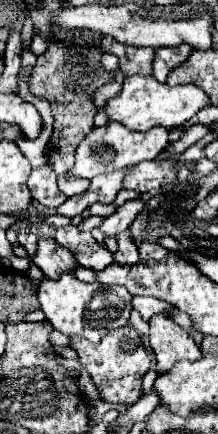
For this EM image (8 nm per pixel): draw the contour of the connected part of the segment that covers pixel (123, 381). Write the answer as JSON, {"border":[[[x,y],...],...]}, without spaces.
{"border":[[[126,325],[116,331],[108,331],[98,345],[88,343],[84,337],[72,337],[72,347],[78,351],[82,367],[88,369],[94,385],[98,387],[102,399],[112,403],[134,405],[142,393],[142,377],[150,369],[150,357],[142,347],[142,341],[134,327]]]}

